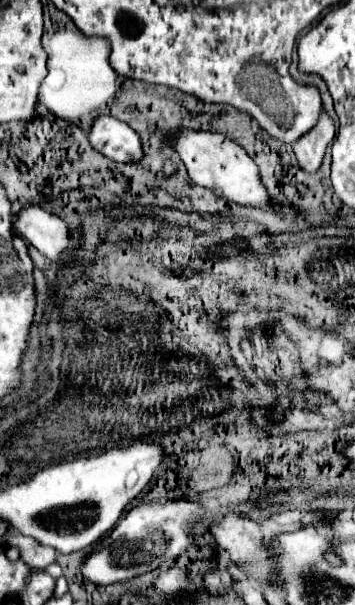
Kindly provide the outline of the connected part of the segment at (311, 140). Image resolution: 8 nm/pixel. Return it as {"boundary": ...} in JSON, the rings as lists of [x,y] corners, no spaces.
{"boundary":[[[322,111],[318,125],[312,131],[308,131],[308,135],[298,139],[294,145],[294,155],[298,159],[298,167],[304,169],[306,173],[316,173],[324,159],[326,147],[332,139],[334,139],[334,123]]]}

